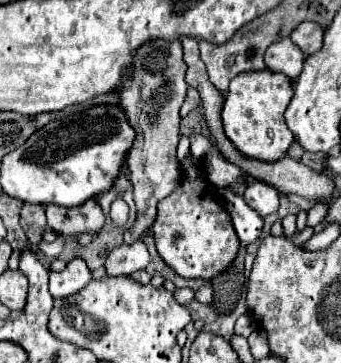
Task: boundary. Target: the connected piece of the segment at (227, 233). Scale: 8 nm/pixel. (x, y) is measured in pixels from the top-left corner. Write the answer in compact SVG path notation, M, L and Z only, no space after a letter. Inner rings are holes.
M187 154L181 166L183 178L177 190L173 190L173 194L159 202L159 212L151 230L157 242L159 256L167 266L171 266L183 278L211 280L233 262L241 242L235 234L231 214L225 208L223 196L217 196L215 188L209 184L201 168L203 162L193 154Z

